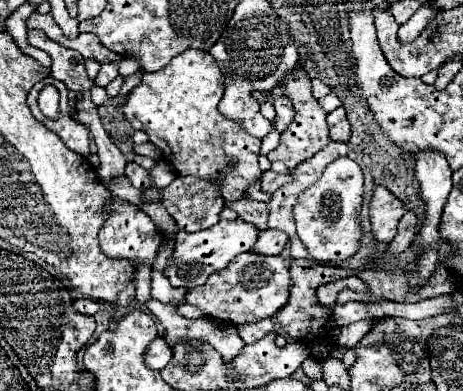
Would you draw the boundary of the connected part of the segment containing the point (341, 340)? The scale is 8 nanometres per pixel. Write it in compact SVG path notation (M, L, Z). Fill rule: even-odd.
M371 320L369 324L349 324L349 326L343 326L343 328L339 328L339 332L335 336L335 342L339 346L343 346L343 348L353 348L373 328L375 322L379 322L379 320Z

